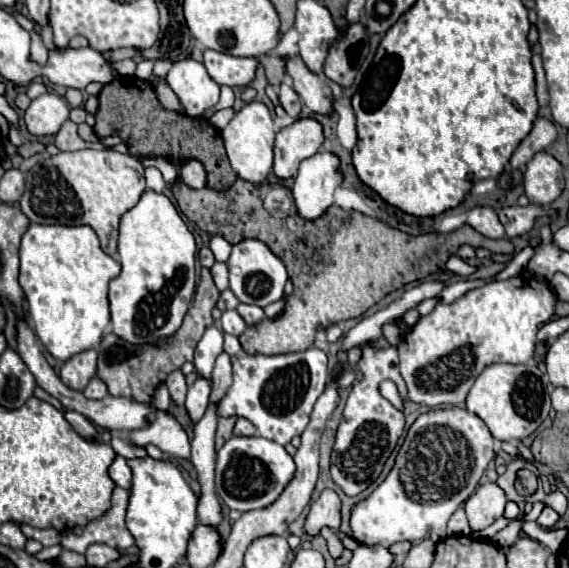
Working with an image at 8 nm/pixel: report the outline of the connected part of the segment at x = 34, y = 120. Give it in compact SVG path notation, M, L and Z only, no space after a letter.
M48 92L32 100L30 108L24 114L24 122L30 134L52 136L68 120L68 114L70 114L68 102L62 96Z

